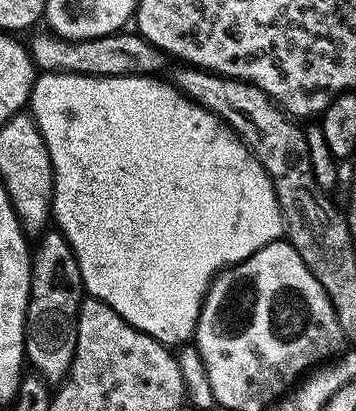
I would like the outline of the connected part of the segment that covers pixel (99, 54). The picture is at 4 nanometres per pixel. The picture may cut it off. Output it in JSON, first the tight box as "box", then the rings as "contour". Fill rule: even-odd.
{"box":[29,32,166,76],"contour":[[[44,32],[29,41],[32,61],[41,71],[71,71],[93,76],[124,76],[156,74],[166,62],[165,53],[147,43],[137,33],[120,32],[92,40],[69,41]]]}

